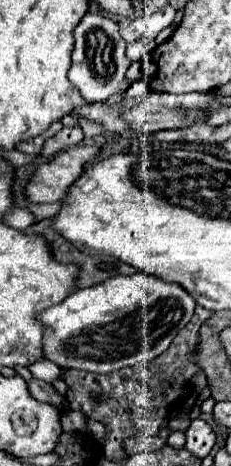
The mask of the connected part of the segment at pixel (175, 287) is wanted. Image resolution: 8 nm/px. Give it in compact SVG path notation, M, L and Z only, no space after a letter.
M137 271L73 291L59 305L39 313L37 319L47 327L43 339L45 359L65 369L111 373L121 367L153 361L161 355L189 323L193 309L195 301L179 283L167 283Z

